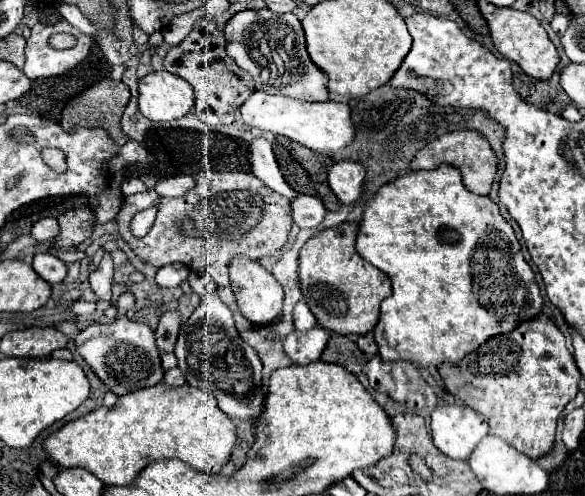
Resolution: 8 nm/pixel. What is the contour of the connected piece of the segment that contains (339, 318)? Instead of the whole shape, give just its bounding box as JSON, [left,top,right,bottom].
[298,223,392,335]

